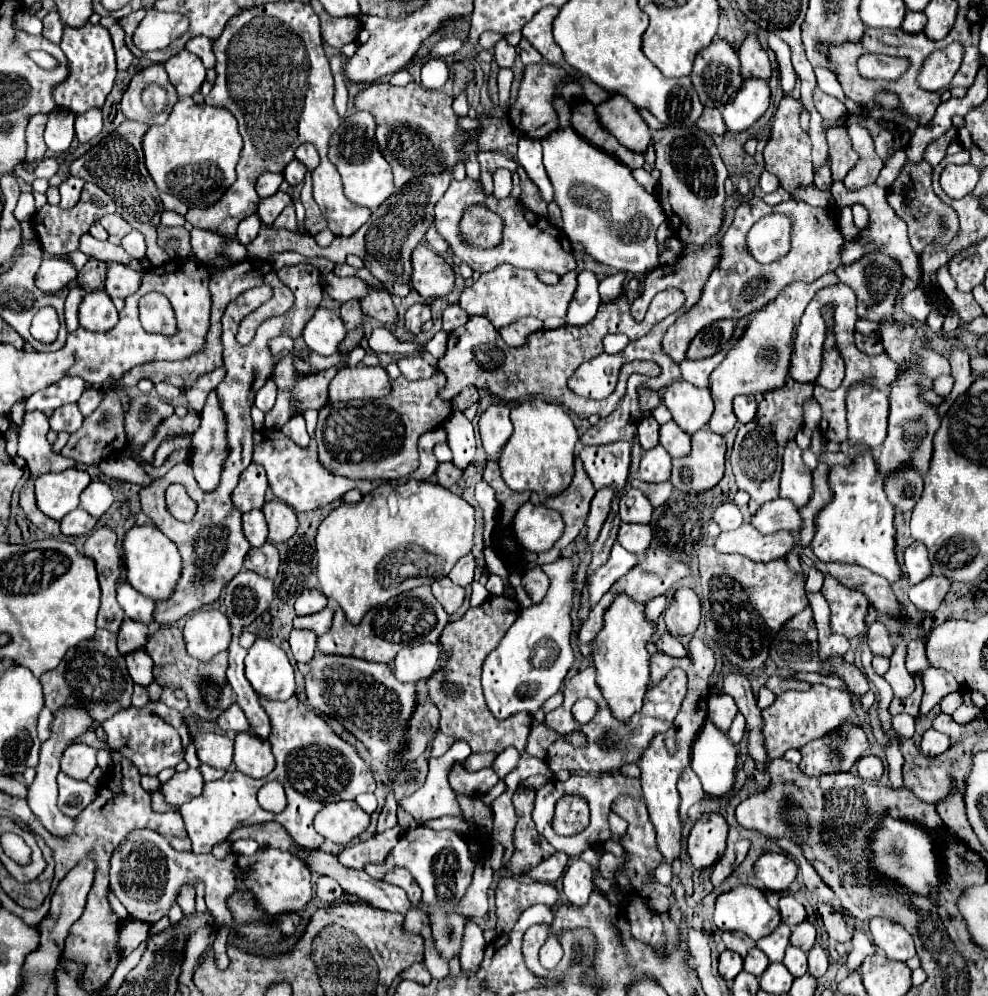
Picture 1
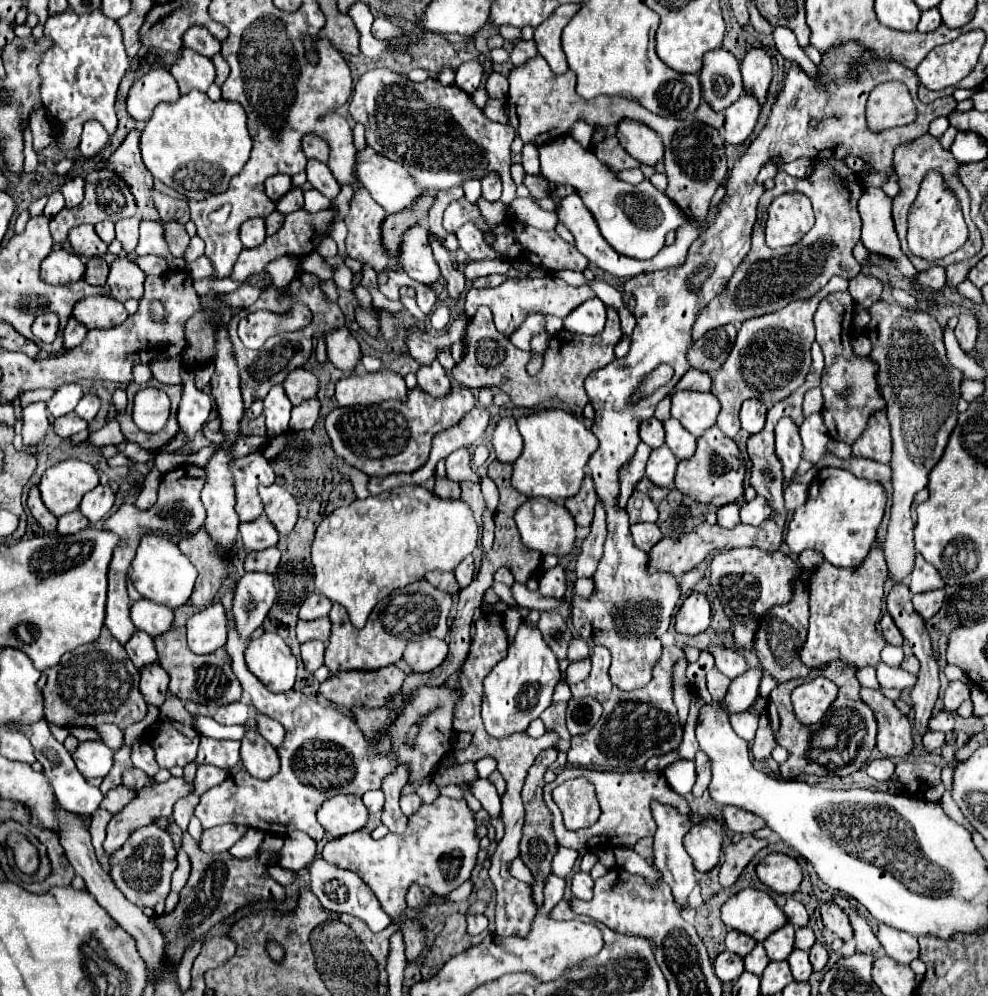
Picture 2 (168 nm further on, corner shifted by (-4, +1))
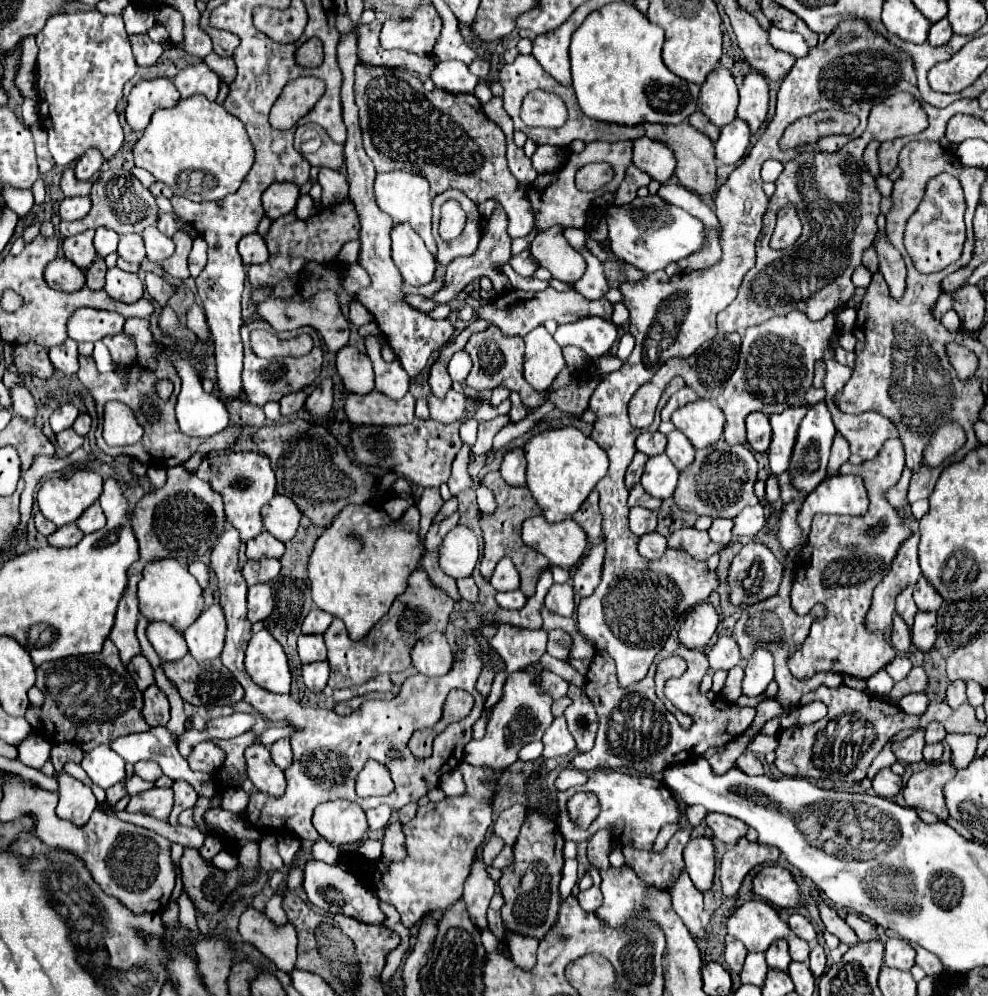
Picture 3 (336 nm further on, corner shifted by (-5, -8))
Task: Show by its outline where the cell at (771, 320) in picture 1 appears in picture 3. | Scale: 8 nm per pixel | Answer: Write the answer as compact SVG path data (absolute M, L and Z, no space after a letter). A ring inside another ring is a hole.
M842 304L842 308L836 308L834 312L828 312L828 316L818 322L808 320L804 312L794 310L786 316L772 318L760 326L752 326L746 330L740 346L738 366L726 380L724 390L718 396L718 406L726 416L724 440L730 446L746 442L744 418L750 412L778 414L786 408L792 408L806 396L808 388L812 386L814 364L822 358L822 350L836 330L836 316L844 308L846 304Z

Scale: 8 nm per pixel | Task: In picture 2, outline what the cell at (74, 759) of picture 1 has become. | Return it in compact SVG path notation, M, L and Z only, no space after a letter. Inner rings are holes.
M101 741L79 743L73 761L83 777L105 777L113 767L113 751Z

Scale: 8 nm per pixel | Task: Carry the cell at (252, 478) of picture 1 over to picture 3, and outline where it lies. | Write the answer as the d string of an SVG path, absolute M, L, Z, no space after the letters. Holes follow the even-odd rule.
M232 452L232 454L218 454L206 456L198 466L196 474L210 482L210 486L224 498L226 520L240 532L242 542L258 536L262 532L262 516L260 508L272 500L276 494L276 478L270 466L270 460L258 452Z

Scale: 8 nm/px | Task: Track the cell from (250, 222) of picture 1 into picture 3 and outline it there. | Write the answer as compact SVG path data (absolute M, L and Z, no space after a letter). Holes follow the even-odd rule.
M258 232L244 236L240 240L240 244L238 244L238 252L240 252L240 256L242 256L246 266L250 266L250 264L264 264L268 260L266 242L264 242L264 238Z

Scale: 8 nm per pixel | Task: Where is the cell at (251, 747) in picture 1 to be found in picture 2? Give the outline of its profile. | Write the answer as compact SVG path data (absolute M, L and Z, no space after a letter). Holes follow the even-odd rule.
M249 731L241 741L241 761L257 779L269 779L279 771L279 755L257 731Z

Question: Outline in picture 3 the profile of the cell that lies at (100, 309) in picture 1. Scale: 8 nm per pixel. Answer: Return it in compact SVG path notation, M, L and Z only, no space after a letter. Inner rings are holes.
M78 308L78 312L68 320L68 336L76 342L96 342L104 336L120 334L122 328L124 316L96 308Z

